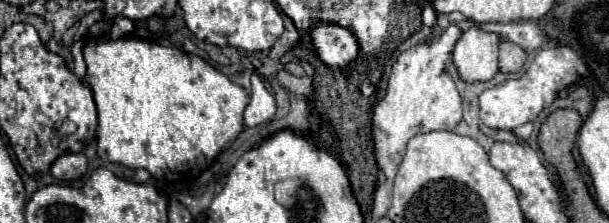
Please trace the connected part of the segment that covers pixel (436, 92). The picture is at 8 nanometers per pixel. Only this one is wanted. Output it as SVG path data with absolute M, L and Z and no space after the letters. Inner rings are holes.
M450 25L450 28L446 28L438 40L428 40L428 42L420 42L416 46L410 46L406 52L402 52L396 58L396 62L390 70L386 96L376 104L374 118L372 118L372 136L374 136L374 144L376 144L376 162L378 162L380 170L386 176L386 188L388 190L392 190L392 182L394 182L400 158L404 154L406 142L412 136L422 134L422 132L432 132L432 130L454 130L458 126L458 122L462 120L462 98L458 94L458 88L456 88L454 80L446 72L448 56L450 57L460 34L462 34L460 28Z

